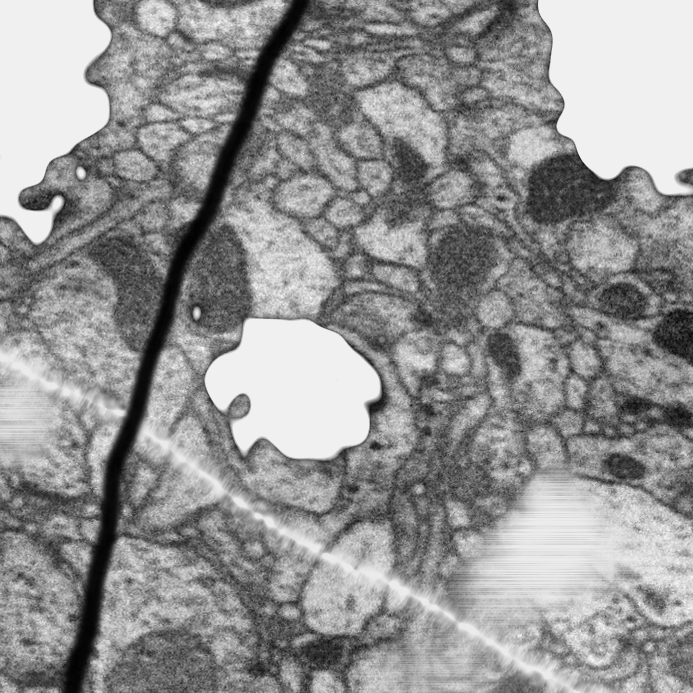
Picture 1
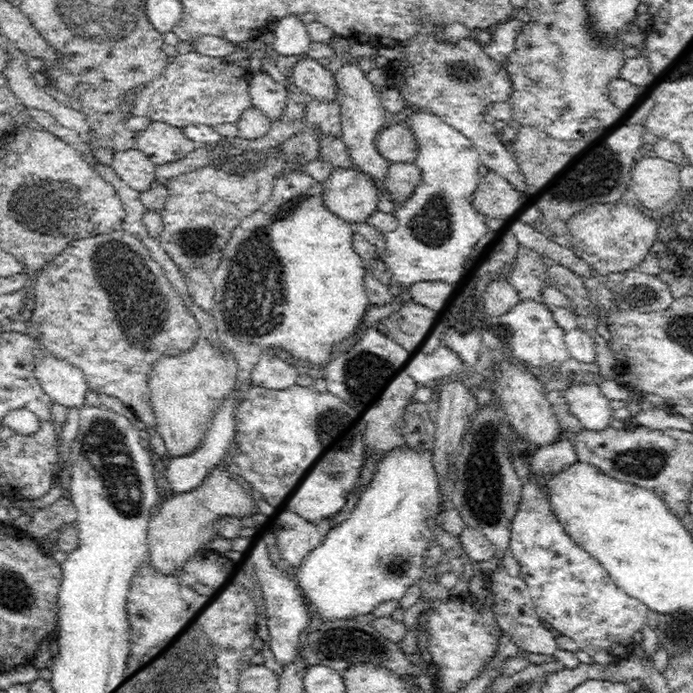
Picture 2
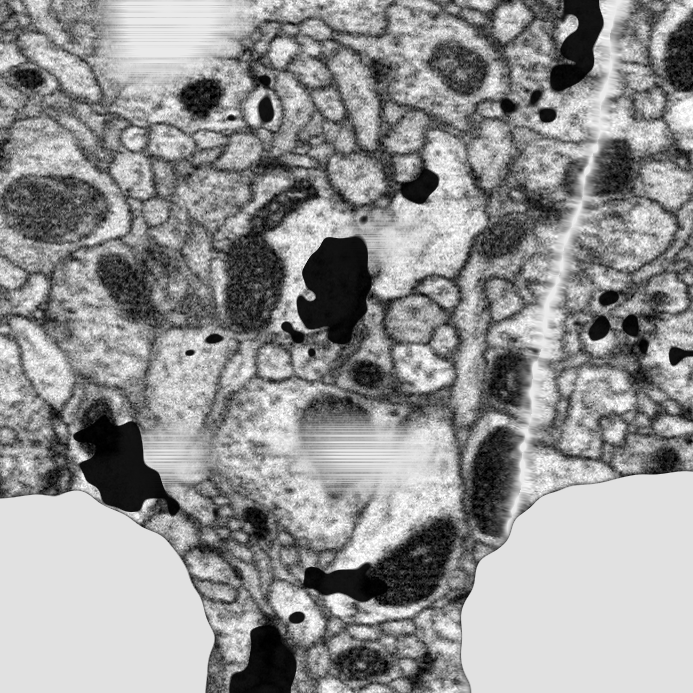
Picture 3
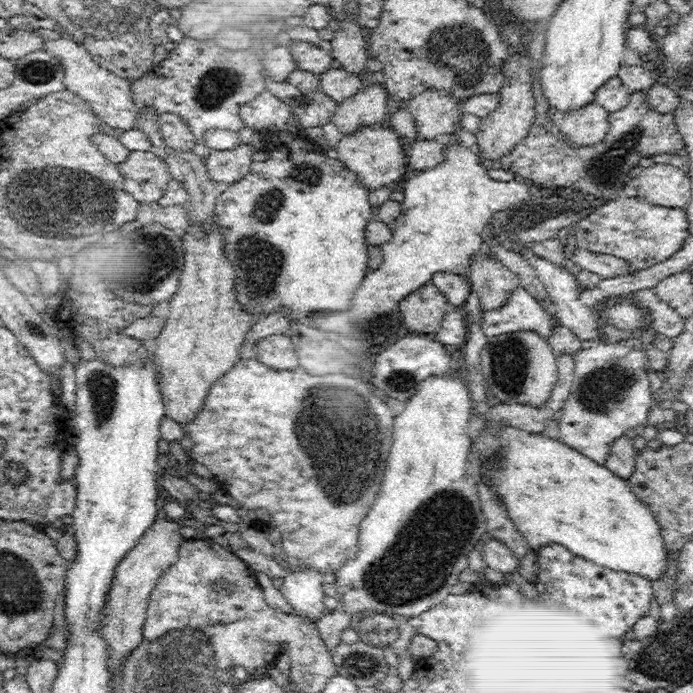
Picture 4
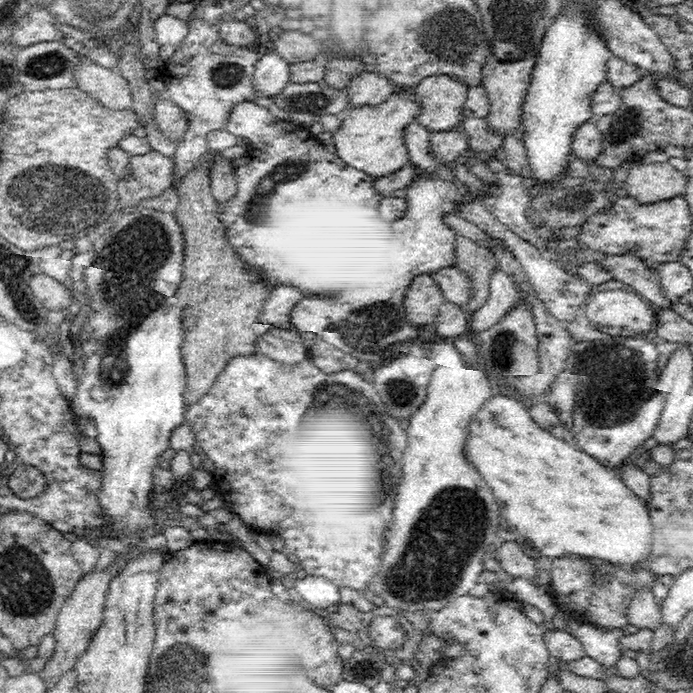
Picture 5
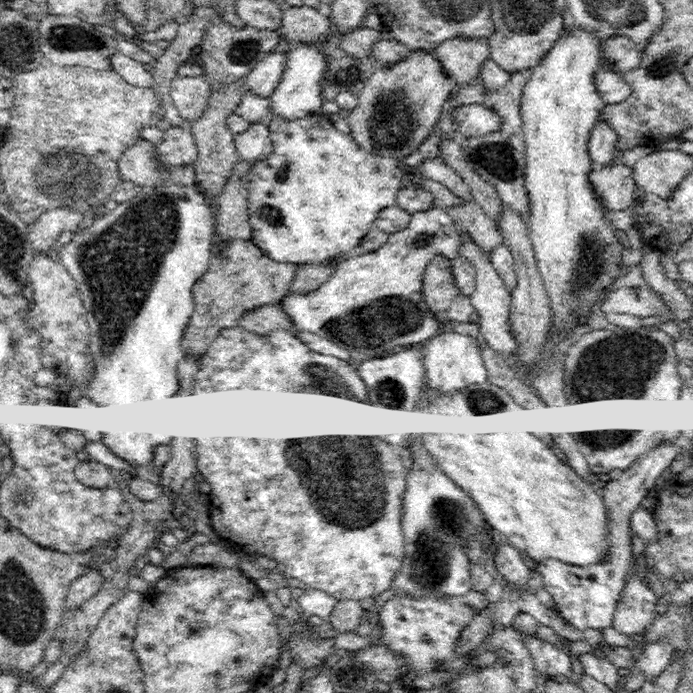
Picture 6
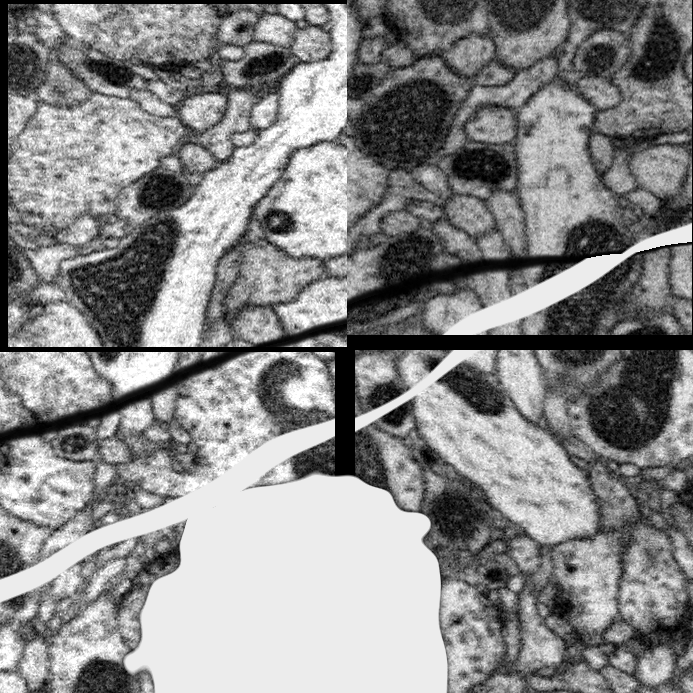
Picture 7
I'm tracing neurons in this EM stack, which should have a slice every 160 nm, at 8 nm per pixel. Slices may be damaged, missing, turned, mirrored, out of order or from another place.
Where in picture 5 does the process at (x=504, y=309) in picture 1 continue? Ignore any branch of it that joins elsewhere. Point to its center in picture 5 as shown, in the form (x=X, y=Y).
(x=478, y=262)

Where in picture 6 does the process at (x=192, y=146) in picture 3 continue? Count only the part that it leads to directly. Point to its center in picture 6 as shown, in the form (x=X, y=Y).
(x=191, y=96)

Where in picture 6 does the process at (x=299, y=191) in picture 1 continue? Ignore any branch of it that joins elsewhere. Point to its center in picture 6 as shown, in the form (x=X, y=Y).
(x=399, y=107)

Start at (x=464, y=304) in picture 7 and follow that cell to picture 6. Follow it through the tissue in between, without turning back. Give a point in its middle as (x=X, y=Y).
(x=453, y=361)

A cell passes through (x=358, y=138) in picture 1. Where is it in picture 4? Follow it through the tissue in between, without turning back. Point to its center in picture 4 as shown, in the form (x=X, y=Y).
(x=436, y=112)

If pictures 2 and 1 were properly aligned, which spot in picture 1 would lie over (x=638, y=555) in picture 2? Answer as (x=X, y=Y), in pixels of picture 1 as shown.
(x=634, y=556)

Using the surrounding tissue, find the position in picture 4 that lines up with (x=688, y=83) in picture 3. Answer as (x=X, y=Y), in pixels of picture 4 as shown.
(x=687, y=88)

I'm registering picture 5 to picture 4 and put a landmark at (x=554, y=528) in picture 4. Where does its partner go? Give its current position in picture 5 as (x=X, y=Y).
(x=562, y=530)

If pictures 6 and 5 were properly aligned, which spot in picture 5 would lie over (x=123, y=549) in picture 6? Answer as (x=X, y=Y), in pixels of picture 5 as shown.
(x=131, y=527)

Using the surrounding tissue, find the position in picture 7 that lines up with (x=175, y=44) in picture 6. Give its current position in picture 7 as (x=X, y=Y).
(x=180, y=68)

